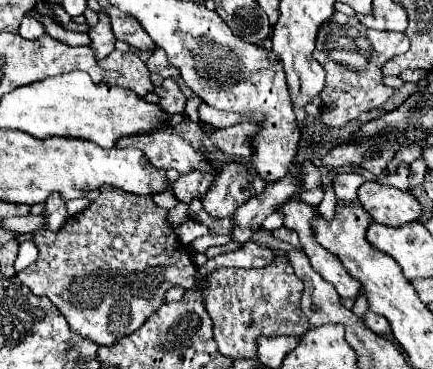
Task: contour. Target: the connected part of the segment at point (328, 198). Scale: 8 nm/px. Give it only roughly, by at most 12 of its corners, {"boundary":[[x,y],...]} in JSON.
{"boundary":[[333,183],[325,189],[317,210],[331,220],[335,214],[336,197]]}

